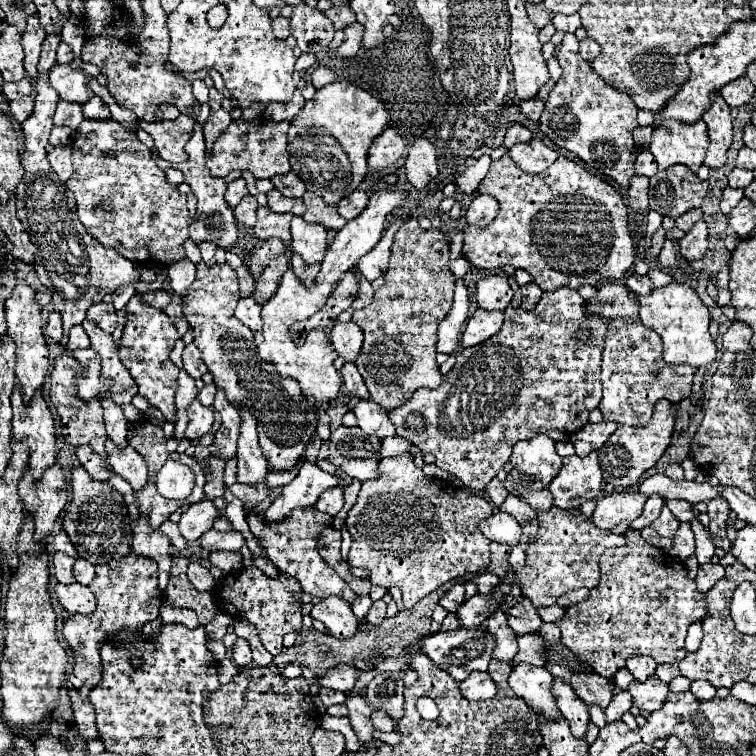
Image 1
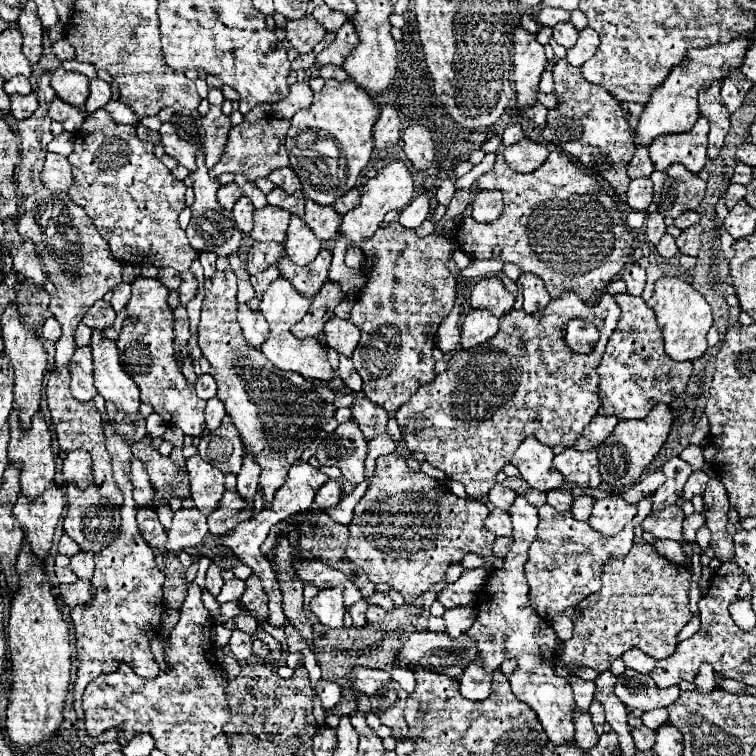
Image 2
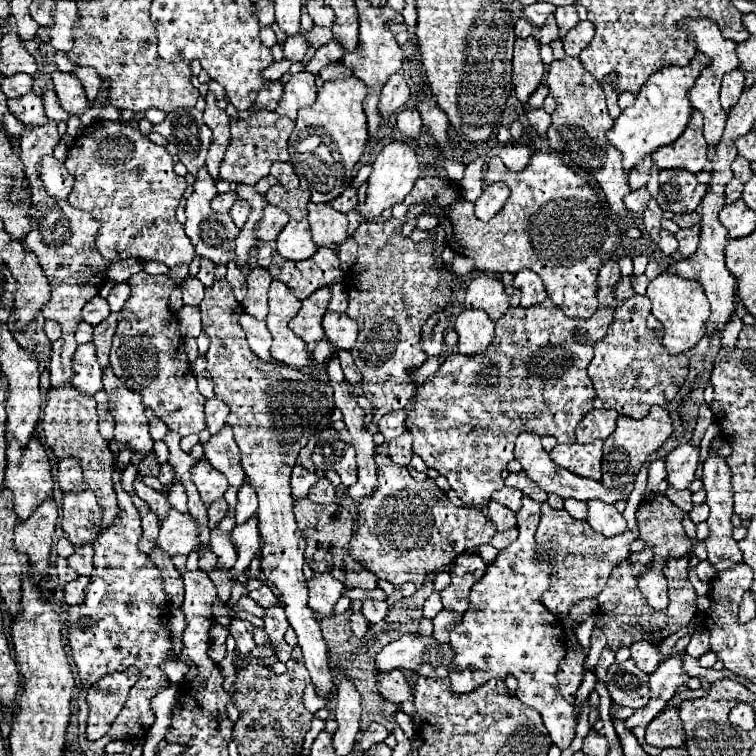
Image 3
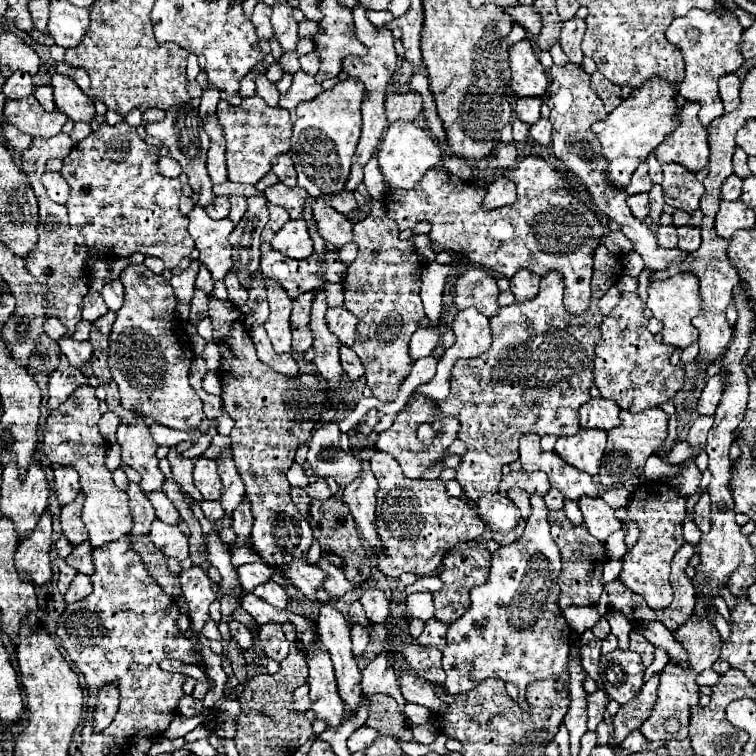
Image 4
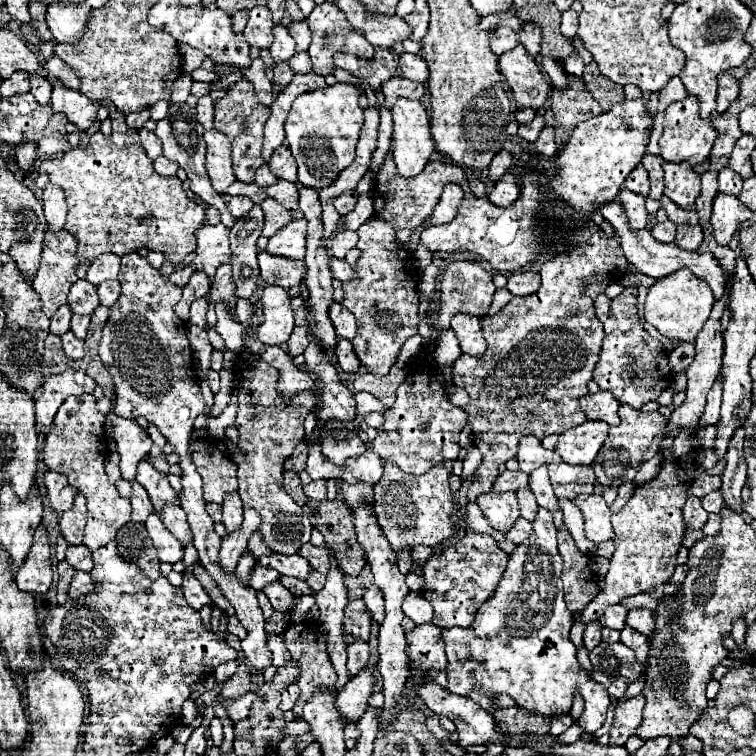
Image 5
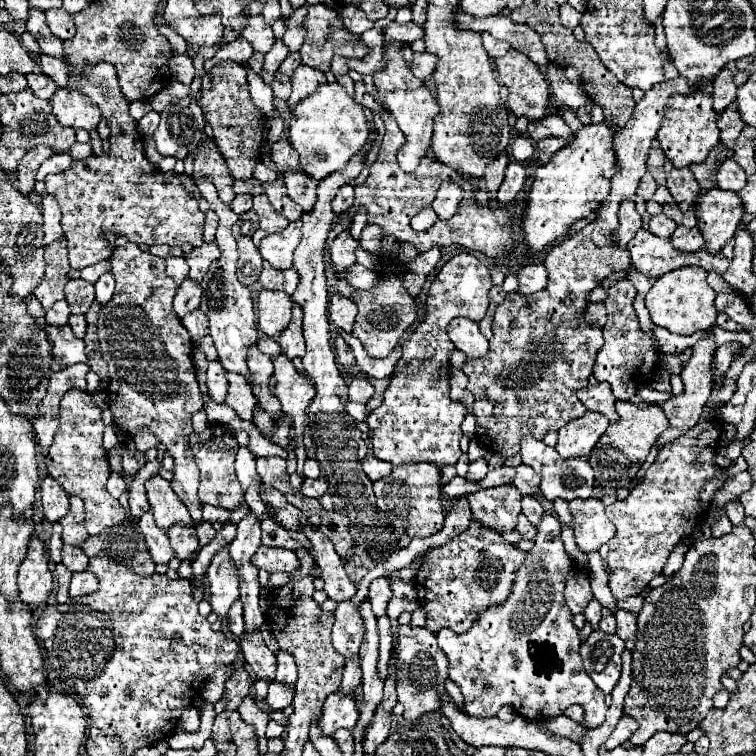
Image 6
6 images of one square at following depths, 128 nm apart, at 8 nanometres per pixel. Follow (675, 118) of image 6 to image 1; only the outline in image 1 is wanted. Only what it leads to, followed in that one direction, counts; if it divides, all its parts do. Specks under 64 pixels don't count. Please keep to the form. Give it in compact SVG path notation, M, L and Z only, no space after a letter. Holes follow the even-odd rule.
M678 120L662 122L654 128L650 152L658 162L658 170L666 170L674 164L684 164L692 172L704 162L708 148L708 128L704 120L694 124L684 124Z

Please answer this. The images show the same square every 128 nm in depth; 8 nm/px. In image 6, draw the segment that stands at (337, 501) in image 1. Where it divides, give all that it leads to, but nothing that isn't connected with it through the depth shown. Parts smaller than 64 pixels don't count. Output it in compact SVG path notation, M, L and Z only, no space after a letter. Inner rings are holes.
M306 478L302 484L302 494L308 498L320 498L326 492L328 492L328 482L324 478L316 478L316 480Z

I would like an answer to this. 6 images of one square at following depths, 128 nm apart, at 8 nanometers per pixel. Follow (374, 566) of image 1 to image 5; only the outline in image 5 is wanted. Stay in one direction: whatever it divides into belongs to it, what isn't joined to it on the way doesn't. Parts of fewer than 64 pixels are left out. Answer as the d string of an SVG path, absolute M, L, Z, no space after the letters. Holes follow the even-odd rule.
M394 464L384 466L382 478L374 486L374 512L384 536L394 550L402 550L404 546L414 548L416 544L434 546L454 534L452 514L456 506L448 478L450 472L444 468L444 464L432 466L426 474L420 476L406 474Z

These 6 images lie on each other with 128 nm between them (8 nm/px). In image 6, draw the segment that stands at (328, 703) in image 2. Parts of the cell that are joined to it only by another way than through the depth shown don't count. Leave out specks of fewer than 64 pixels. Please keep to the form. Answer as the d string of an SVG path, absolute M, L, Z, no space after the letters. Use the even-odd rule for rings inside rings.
M272 682L268 686L268 696L266 696L266 704L272 708L272 710L280 710L280 708L286 708L294 698L294 692L290 692L286 686L282 686L280 682Z

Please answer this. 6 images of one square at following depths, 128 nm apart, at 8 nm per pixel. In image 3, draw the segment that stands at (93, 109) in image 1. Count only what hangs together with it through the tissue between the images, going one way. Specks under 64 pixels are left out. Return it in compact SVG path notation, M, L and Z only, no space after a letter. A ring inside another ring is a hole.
M76 66L76 70L74 70L72 74L76 74L76 76L82 80L82 86L84 86L84 90L86 90L86 96L88 96L88 100L92 102L92 100L98 96L98 90L100 90L100 86L102 86L102 80L100 80L100 76L96 74L96 70L94 70L94 68L84 68L84 66Z

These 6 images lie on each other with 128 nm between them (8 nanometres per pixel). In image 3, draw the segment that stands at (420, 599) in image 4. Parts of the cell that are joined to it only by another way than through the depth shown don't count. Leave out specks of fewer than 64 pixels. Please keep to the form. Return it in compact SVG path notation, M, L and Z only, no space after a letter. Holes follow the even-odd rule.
M434 592L432 596L428 596L428 600L424 602L424 608L422 608L422 616L424 618L434 618L438 612L442 610L442 602L440 602L440 594Z

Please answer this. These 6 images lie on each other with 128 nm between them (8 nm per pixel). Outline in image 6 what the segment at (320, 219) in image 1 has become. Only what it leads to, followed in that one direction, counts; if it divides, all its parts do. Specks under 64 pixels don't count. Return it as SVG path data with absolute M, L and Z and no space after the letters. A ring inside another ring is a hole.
M348 232L338 234L336 240L332 242L332 248L330 248L332 264L336 266L338 278L342 278L342 280L344 280L344 272L348 272L348 268L352 264L356 264L356 256L354 256L356 246L358 246L358 242Z

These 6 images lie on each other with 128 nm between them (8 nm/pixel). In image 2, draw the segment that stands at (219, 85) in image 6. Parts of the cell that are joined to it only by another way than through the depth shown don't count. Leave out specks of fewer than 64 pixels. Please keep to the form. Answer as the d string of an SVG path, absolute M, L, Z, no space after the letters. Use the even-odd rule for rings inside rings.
M274 116L260 118L254 124L242 122L240 126L234 126L230 130L230 136L228 136L226 152L222 154L220 162L210 170L210 176L218 178L224 172L232 172L232 174L242 174L246 180L254 182L260 176L268 176L276 168L288 166L288 154L284 148L288 128L290 128L288 120L280 120Z

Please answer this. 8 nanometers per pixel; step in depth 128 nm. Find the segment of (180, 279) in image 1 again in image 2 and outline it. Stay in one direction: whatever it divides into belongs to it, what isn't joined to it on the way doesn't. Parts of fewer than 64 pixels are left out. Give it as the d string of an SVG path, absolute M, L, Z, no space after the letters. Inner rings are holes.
M186 270L184 274L182 274L182 284L180 284L180 288L178 288L178 294L180 294L180 302L186 306L192 298L196 298L196 294L198 294L198 280L192 276L192 272L190 270Z

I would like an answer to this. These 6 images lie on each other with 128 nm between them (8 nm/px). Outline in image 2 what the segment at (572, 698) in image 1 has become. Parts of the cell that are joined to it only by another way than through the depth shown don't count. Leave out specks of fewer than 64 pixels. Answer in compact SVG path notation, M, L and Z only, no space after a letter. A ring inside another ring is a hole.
M576 708L576 714L574 714L574 728L576 728L576 746L580 750L590 750L596 746L598 742L598 734L594 730L594 724L590 720L590 714L588 712L580 712Z

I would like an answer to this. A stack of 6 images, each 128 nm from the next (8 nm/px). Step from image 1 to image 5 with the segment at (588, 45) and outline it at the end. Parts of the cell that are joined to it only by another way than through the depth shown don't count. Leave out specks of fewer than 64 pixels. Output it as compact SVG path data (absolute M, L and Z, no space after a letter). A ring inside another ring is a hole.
M566 10L562 14L562 32L564 32L564 36L568 36L568 38L576 36L576 30L578 30L579 25L578 18L579 14L576 14L574 10ZM574 52L574 56L570 56L566 62L564 62L564 72L568 74L568 76L576 76L576 78L580 78L582 76L582 68L584 68L584 62L582 62L582 58Z

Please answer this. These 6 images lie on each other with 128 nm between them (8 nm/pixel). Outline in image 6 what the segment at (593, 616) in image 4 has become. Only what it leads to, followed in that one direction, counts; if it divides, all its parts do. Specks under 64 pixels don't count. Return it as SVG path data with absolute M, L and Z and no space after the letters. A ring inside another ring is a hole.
M724 402L712 404L696 428L666 444L640 484L630 490L628 498L616 500L606 508L608 520L616 526L616 536L608 542L610 552L606 558L606 566L612 572L608 586L616 598L640 594L654 576L662 574L670 552L704 520L712 496L726 482L726 468L714 464L716 444L722 432L718 420L722 406Z

